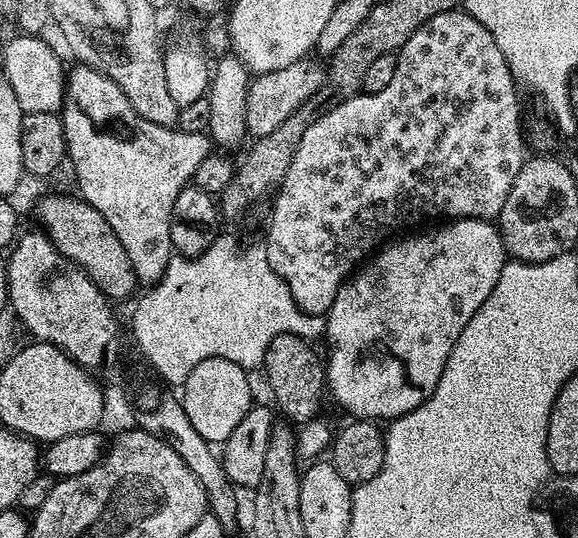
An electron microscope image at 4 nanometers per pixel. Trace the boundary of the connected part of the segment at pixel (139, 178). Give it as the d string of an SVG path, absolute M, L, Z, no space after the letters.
M81 62L73 66L74 69L70 68L65 73L65 96L62 98L60 117L68 164L74 167L74 180L78 183L77 195L104 214L104 222L116 230L120 246L124 246L128 259L132 261L136 278L143 285L153 286L164 274L172 255L170 219L172 206L176 206L176 194L193 181L196 166L210 156L212 141L206 132L182 132L176 126L140 118L132 102L124 98L124 90L120 90L112 78Z

